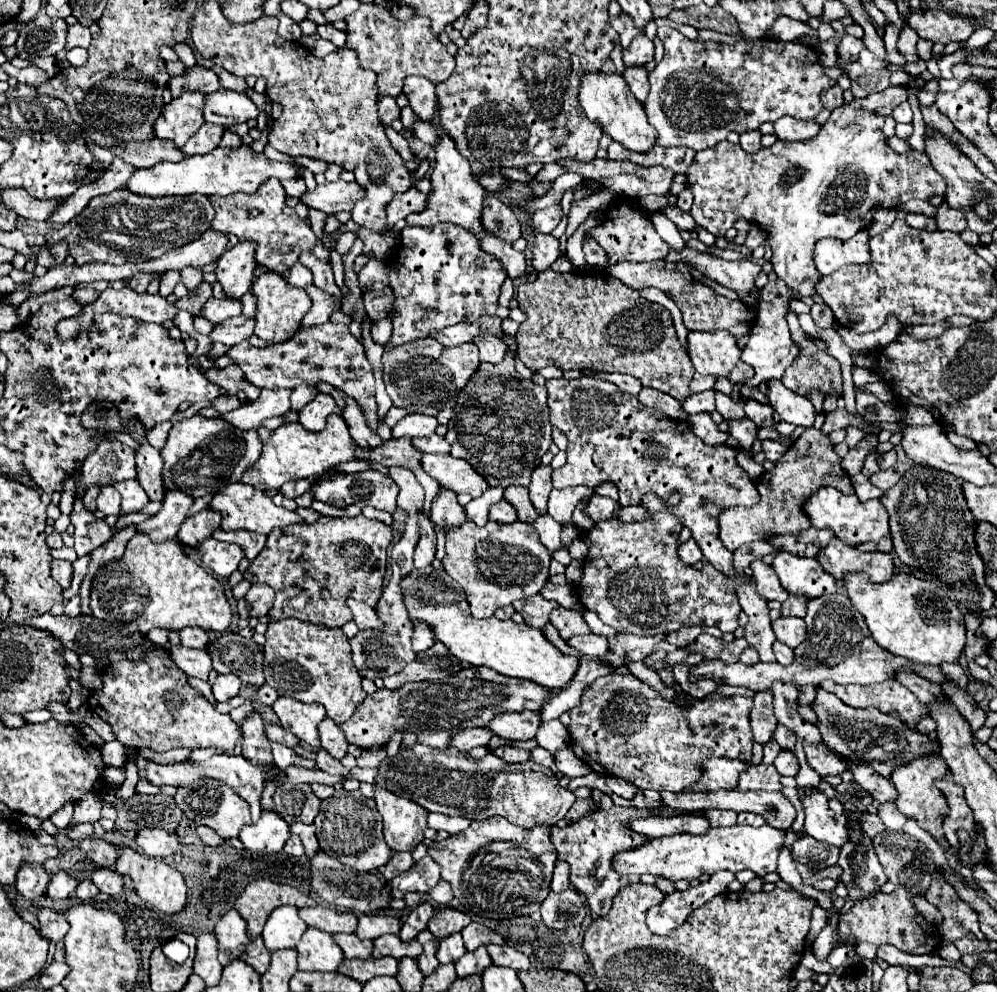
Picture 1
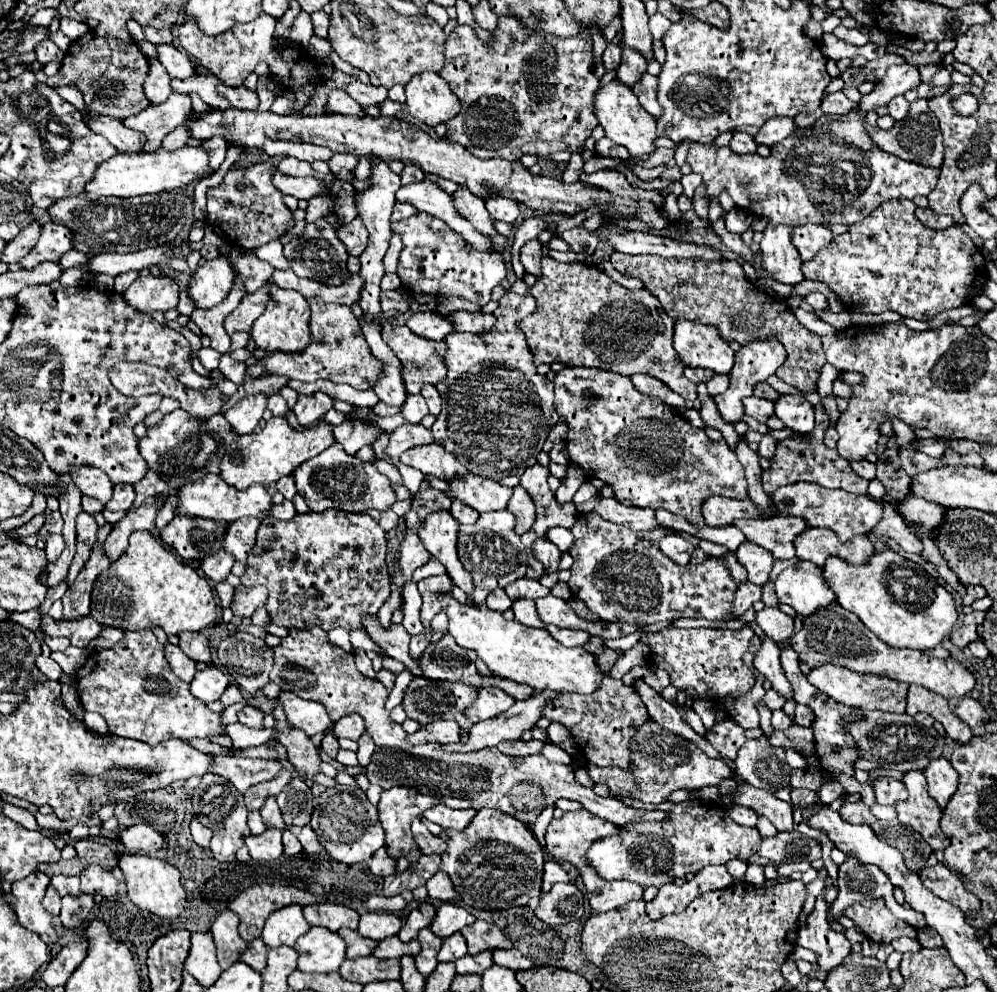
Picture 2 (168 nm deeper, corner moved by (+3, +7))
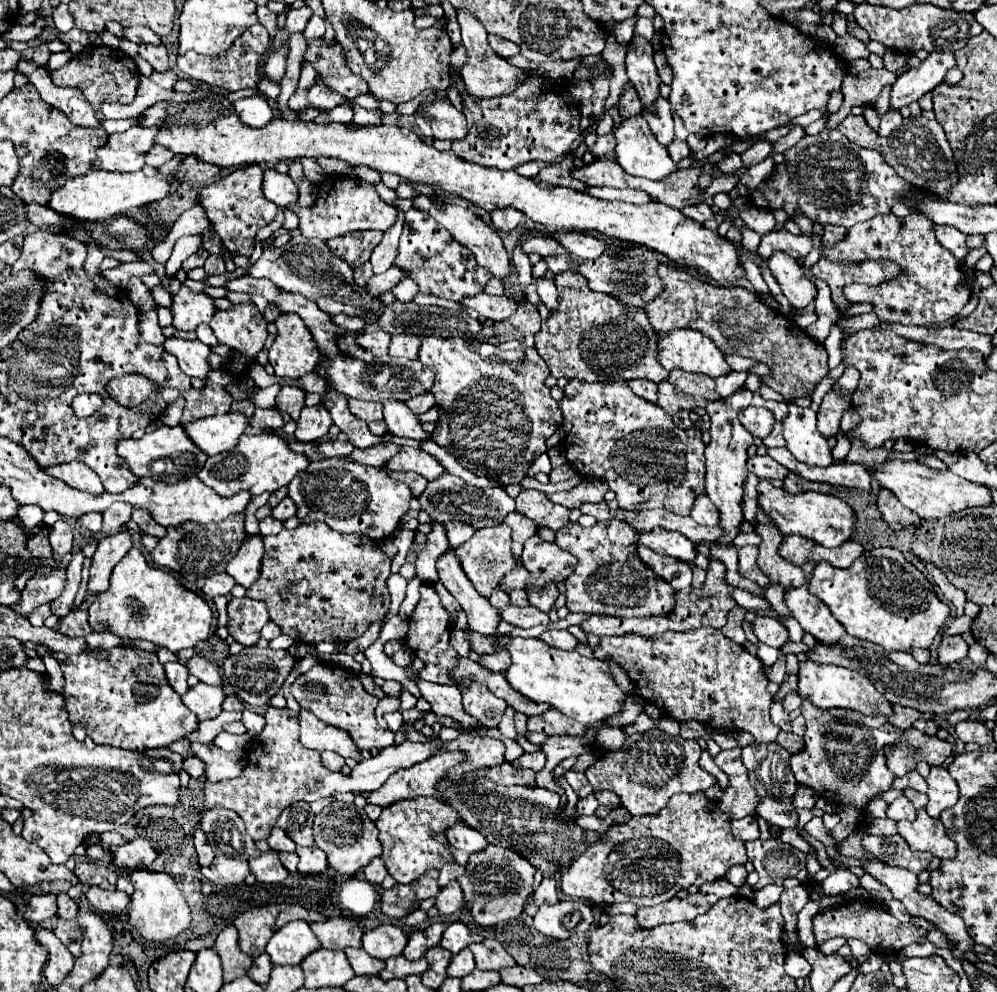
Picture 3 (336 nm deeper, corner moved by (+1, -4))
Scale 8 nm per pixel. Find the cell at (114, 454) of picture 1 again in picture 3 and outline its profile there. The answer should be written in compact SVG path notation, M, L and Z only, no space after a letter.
M42 567L22 589L18 605L10 605L18 615L30 615L42 603L50 603L56 599L66 583L66 569L64 567Z

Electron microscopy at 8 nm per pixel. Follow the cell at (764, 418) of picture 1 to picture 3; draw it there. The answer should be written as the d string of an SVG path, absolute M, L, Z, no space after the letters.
M746 407L742 413L740 413L740 423L754 435L754 437L760 437L764 439L770 431L772 431L772 425L776 423L772 411L764 409L764 407Z

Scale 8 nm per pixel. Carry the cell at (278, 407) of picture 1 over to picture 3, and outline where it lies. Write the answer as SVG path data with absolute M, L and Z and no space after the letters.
M228 413L228 415L204 417L194 423L184 423L182 429L200 451L212 457L234 449L246 425L248 419L242 413Z

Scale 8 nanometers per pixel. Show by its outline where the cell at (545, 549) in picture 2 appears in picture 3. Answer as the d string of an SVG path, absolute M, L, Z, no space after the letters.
M552 583L552 585L546 585L542 591L530 593L528 599L530 599L530 605L534 605L536 609L540 609L544 613L550 613L556 597L558 597L558 589L556 589L556 583Z

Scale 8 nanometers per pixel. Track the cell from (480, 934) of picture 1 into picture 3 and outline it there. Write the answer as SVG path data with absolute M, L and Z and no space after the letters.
M492 939L472 943L470 951L474 953L476 967L482 971L500 971L504 967L516 965L516 961L508 955L508 951L498 941L492 941Z

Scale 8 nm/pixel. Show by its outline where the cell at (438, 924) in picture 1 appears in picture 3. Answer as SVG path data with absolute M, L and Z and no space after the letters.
M450 923L442 935L442 941L440 941L440 945L454 955L458 951L466 949L470 943L474 943L474 937L464 923Z

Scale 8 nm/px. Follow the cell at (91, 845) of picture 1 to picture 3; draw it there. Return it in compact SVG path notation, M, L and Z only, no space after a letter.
M80 861L80 863L76 863L74 873L88 887L94 885L94 887L102 887L102 889L108 889L108 891L116 889L118 875L110 867L106 867L106 865L92 863L92 861Z

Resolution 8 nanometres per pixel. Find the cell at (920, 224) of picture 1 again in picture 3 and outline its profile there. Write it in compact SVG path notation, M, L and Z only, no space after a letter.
M936 225L936 239L954 255L958 257L958 261L964 261L964 257L968 255L968 247L966 247L966 235L958 233L958 229L950 229L946 225Z

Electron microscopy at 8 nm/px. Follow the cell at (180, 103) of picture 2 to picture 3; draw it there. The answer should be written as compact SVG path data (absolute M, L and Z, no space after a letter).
M130 127L124 133L108 135L108 143L98 149L92 169L138 171L144 167L146 151L154 145L156 127Z

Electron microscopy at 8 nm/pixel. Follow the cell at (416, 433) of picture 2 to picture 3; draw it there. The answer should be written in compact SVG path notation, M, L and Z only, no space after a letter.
M378 443L378 445L372 445L368 449L354 449L354 453L350 453L348 457L356 463L362 463L362 465L372 465L372 467L380 467L384 465L394 453L398 451L398 445L394 443Z

